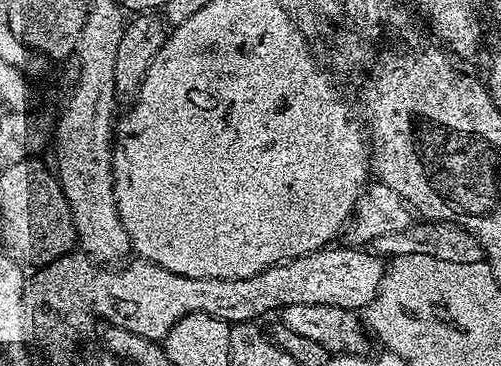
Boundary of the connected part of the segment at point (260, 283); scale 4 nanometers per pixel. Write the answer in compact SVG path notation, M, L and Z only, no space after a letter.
M329 245L323 247L321 251L314 251L310 255L303 255L297 259L286 259L282 263L275 263L273 267L268 267L254 277L245 279L186 277L143 257L136 257L133 263L125 262L123 265L103 267L94 259L85 257L76 259L75 254L61 257L57 263L51 264L50 271L57 275L59 285L76 290L78 297L89 305L99 318L101 315L100 319L105 324L121 327L140 337L162 341L168 336L170 329L174 329L174 325L190 313L206 313L226 321L229 325L235 325L259 320L259 315L264 315L267 311L280 313L284 307L292 305L341 304L351 305L356 309L367 308L368 304L374 301L384 280L385 260L368 249L359 249L349 245L336 246Z

